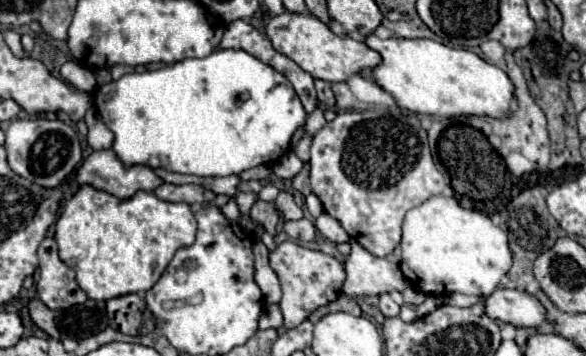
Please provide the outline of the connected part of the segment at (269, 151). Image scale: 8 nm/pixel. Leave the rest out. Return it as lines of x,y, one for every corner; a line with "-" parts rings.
215,51
201,59
183,59
157,71
127,73
119,81
99,85
93,93
95,109
113,131
113,151
125,167
165,167
173,173
199,177
239,175
257,165
273,165
289,151
289,139
305,123
305,109
289,79
261,63
247,51

